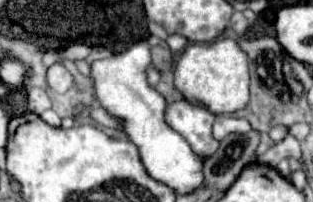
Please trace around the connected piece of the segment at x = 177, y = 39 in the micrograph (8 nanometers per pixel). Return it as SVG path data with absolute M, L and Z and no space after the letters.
M169 35L167 37L167 47L169 47L169 51L171 51L173 57L179 55L185 49L185 45L187 45L187 39L181 37L181 35Z

